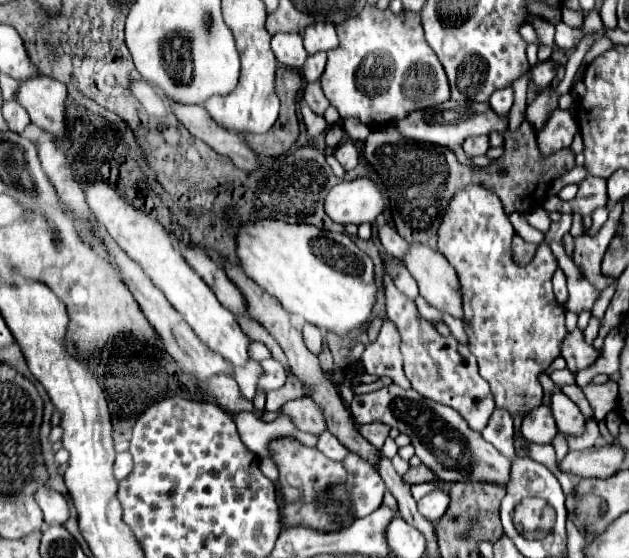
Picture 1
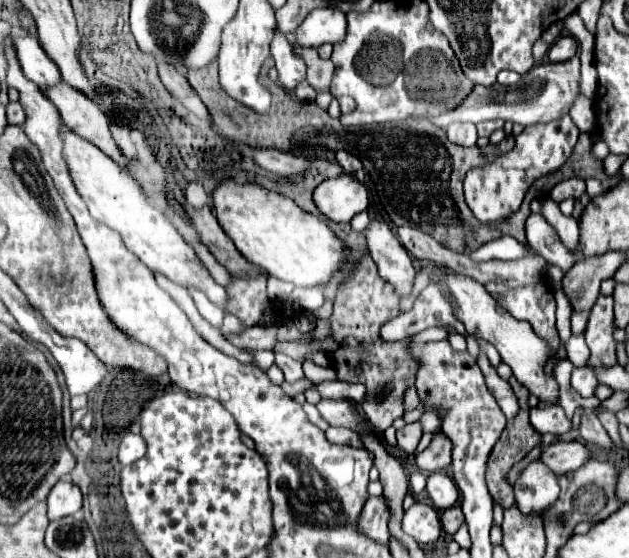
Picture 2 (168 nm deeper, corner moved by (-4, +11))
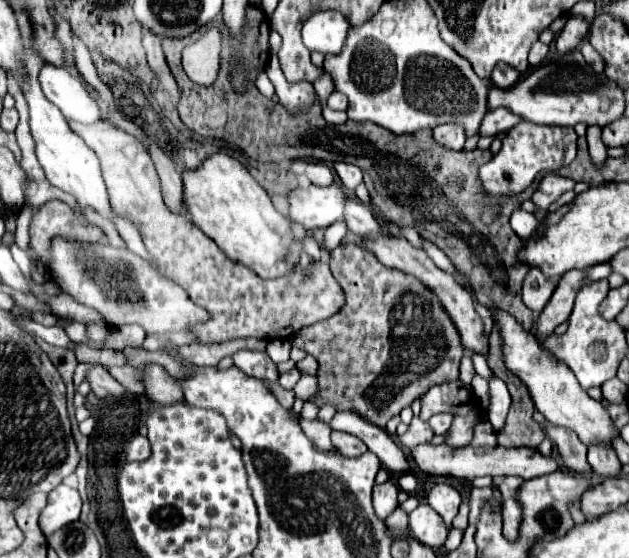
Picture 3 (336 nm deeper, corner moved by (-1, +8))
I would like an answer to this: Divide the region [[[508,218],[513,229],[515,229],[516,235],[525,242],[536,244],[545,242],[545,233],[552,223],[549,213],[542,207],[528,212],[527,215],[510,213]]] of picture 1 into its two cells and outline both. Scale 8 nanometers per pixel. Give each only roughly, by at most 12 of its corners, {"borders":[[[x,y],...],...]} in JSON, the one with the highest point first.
{"borders":[[[542,207],[524,215],[531,227],[546,233],[552,220]],[[521,213],[508,215],[516,235],[528,243],[544,243],[545,233]]]}

